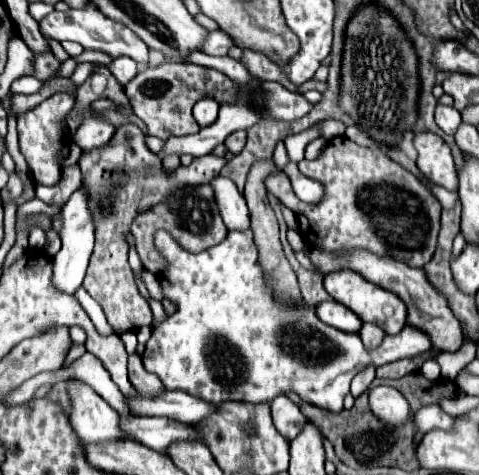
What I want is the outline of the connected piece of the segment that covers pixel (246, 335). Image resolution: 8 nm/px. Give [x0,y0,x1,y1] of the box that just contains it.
[142,228,432,412]

